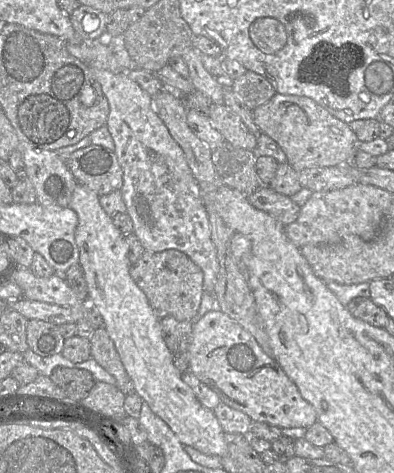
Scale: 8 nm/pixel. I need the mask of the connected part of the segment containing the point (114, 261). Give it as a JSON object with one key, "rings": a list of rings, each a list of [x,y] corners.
{"rings":[[[77,182],[68,205],[78,216],[75,242],[88,287],[89,303],[101,314],[104,328],[133,382],[134,392],[167,423],[184,446],[192,446],[207,455],[223,456],[228,447],[225,432],[214,411],[199,402],[175,367],[162,336],[161,319],[130,276],[131,264],[124,235],[101,207],[99,197]]]}

